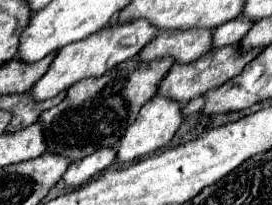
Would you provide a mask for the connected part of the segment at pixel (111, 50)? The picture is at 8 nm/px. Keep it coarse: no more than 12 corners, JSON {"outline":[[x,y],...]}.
{"outline":[[107,26],[59,50],[31,88],[41,102],[137,56],[159,32]]}

